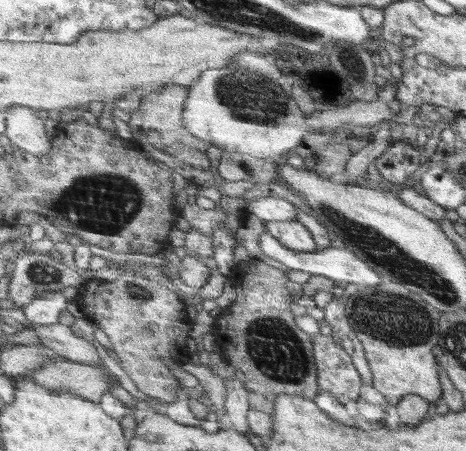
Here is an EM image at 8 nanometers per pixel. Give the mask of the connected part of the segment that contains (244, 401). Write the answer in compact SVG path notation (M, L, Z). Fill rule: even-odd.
M234 376L226 379L226 385L228 385L229 391L226 410L230 420L230 428L244 434L249 430L247 414L251 407L249 406L248 392L243 382Z

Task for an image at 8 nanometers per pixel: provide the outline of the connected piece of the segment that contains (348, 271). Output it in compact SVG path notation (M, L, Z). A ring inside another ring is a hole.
M263 231L258 236L258 246L260 246L260 252L263 252L266 256L270 256L270 258L278 260L278 262L281 262L284 266L288 266L288 268L302 270L311 275L326 276L326 278L331 278L338 283L356 284L360 287L373 287L386 283L375 270L372 270L365 262L362 262L356 254L344 246L332 246L314 252L298 252L286 248L277 238L274 238L266 231Z

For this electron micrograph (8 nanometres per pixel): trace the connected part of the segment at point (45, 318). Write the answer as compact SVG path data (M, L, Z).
M62 291L40 293L37 299L23 308L29 326L55 325L61 322L62 313L68 308L71 301Z

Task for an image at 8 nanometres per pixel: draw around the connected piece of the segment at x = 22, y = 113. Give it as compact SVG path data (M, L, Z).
M20 105L9 108L6 113L6 134L14 147L40 156L51 153L53 141L37 109Z

